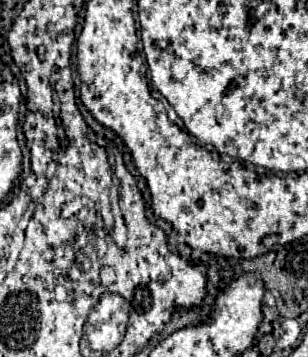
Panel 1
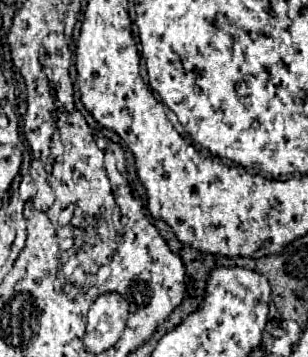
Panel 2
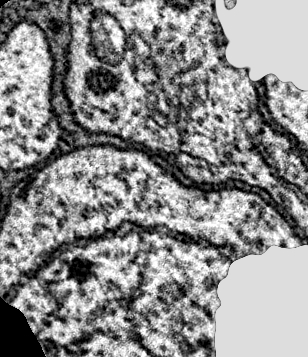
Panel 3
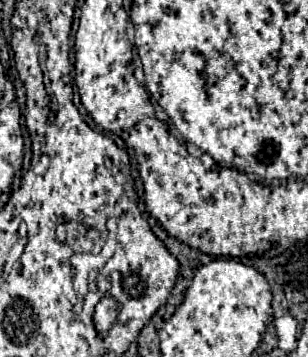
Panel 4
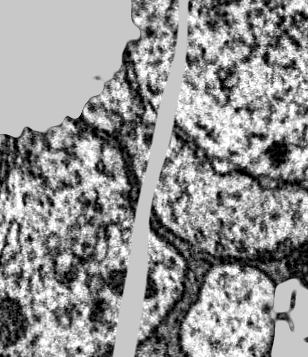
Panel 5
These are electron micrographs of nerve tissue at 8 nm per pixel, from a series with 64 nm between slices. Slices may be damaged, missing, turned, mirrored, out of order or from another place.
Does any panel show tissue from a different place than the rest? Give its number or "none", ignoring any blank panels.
none

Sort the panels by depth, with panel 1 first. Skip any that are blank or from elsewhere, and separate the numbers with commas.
1, 2, 3, 4, 5

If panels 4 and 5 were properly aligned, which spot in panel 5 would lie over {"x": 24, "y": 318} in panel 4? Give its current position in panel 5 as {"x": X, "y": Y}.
{"x": 12, "y": 317}

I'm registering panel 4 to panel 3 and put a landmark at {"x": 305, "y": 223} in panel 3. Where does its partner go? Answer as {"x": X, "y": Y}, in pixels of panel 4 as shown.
{"x": 62, "y": 51}

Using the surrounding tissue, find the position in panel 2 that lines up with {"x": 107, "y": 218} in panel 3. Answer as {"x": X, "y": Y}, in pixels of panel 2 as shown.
{"x": 215, "y": 176}

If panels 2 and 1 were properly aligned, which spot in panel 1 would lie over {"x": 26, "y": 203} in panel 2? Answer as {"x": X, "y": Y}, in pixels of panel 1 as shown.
{"x": 26, "y": 203}

